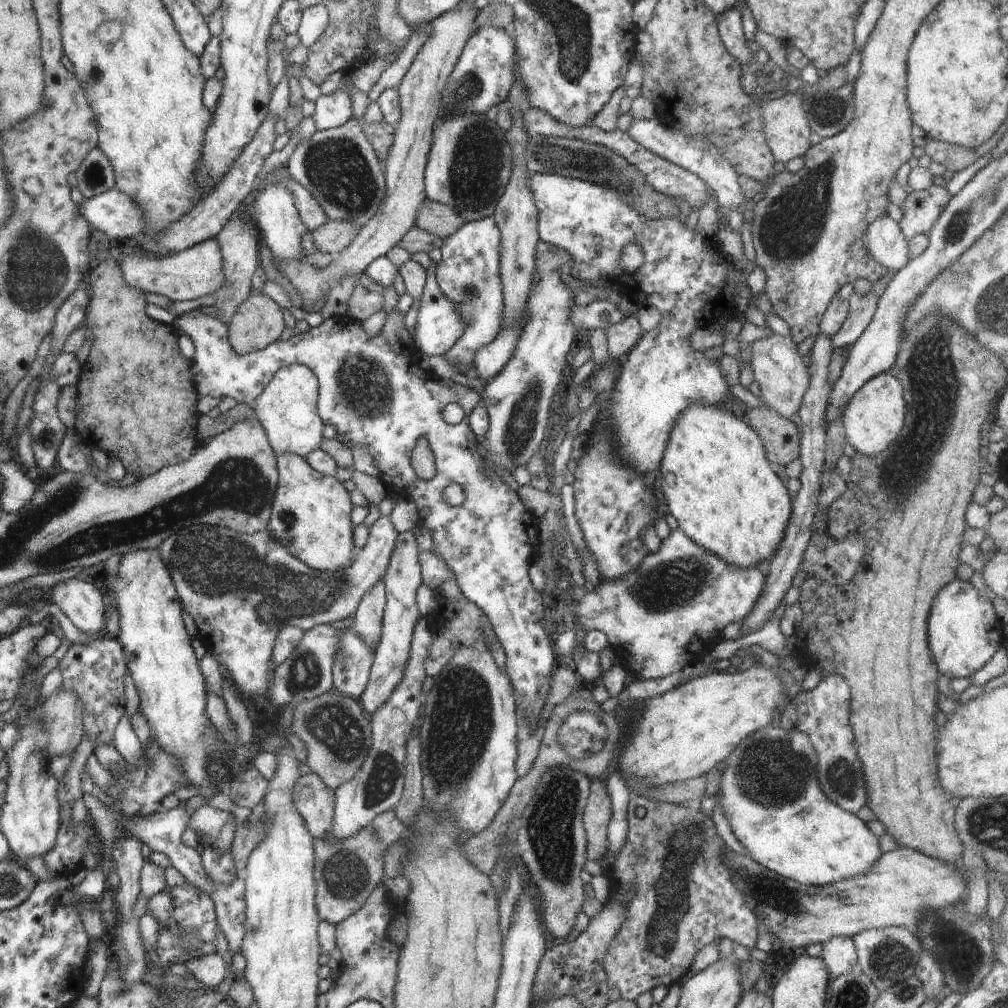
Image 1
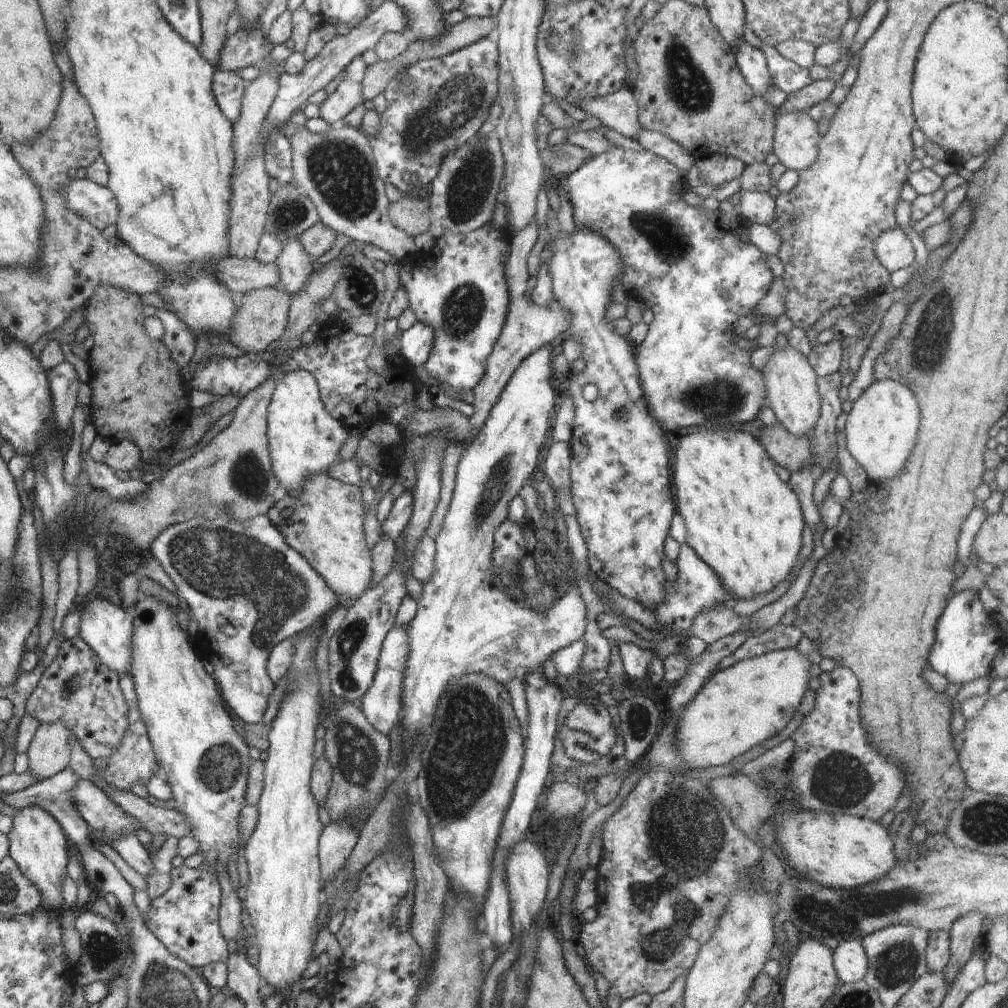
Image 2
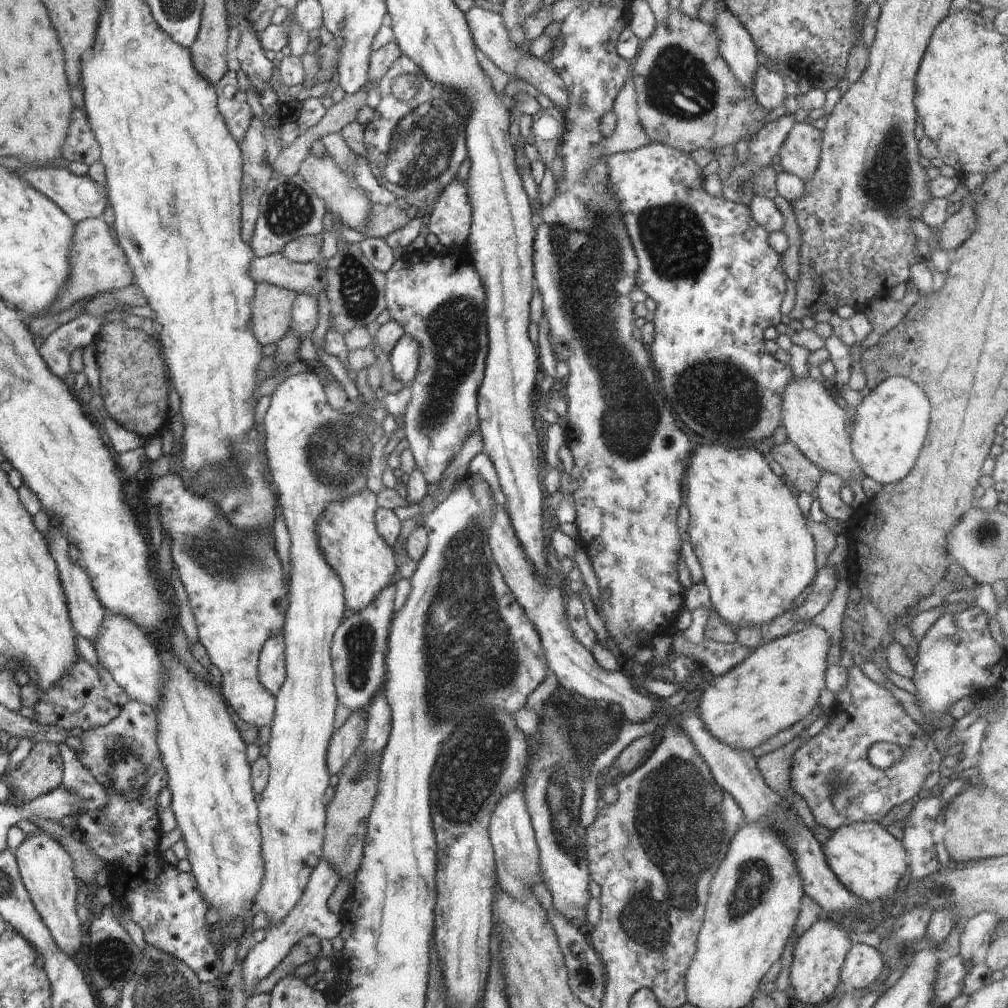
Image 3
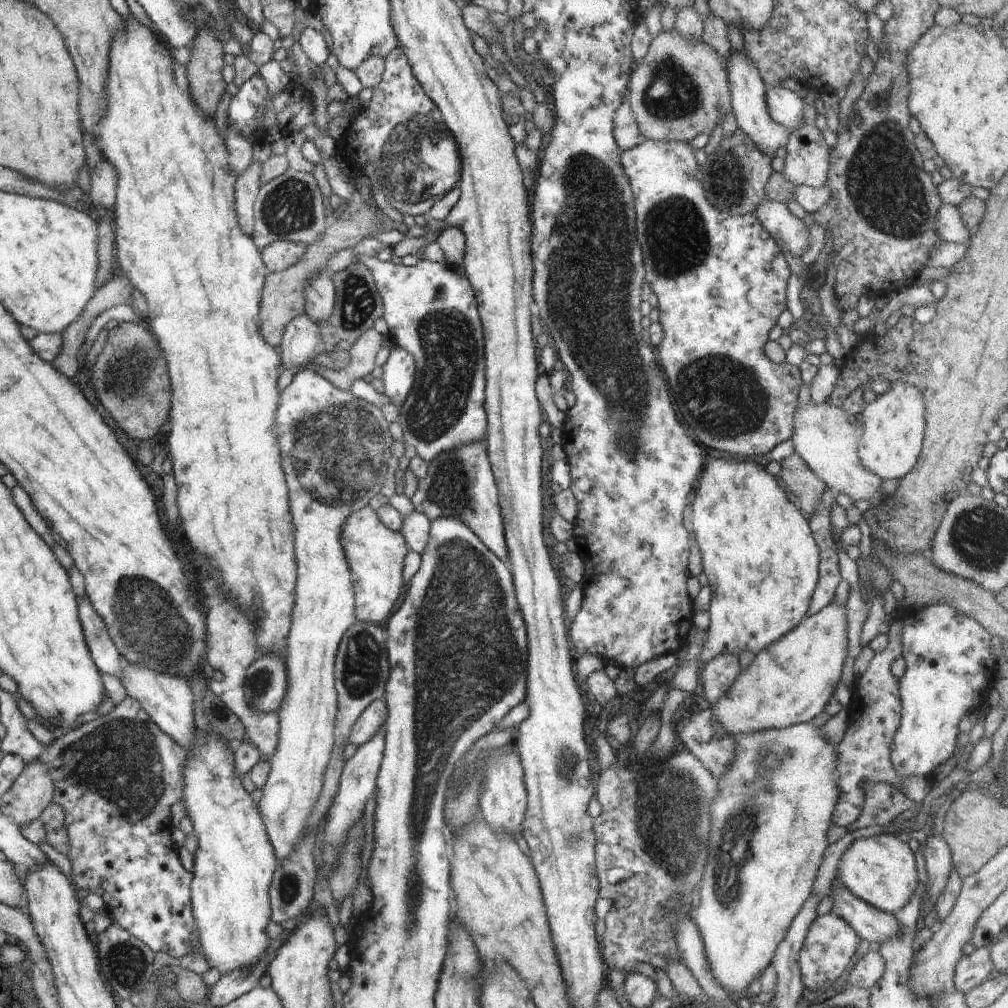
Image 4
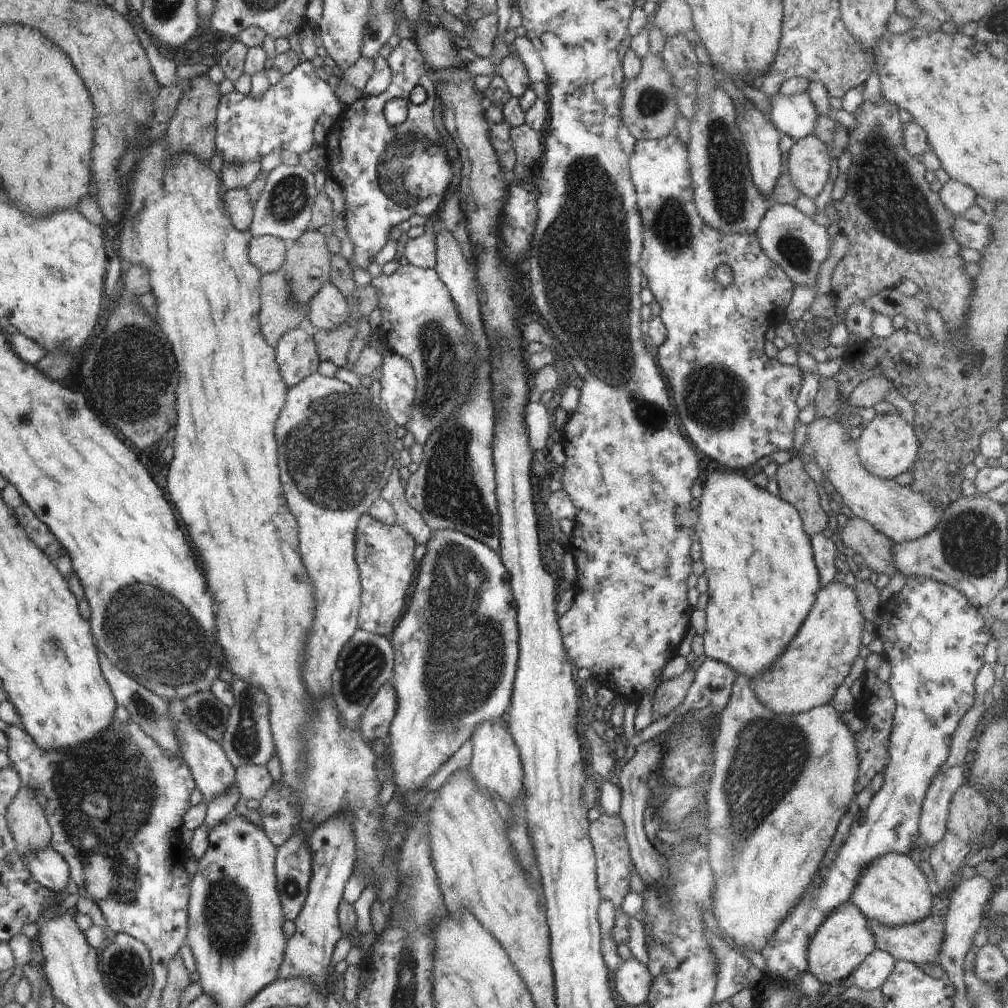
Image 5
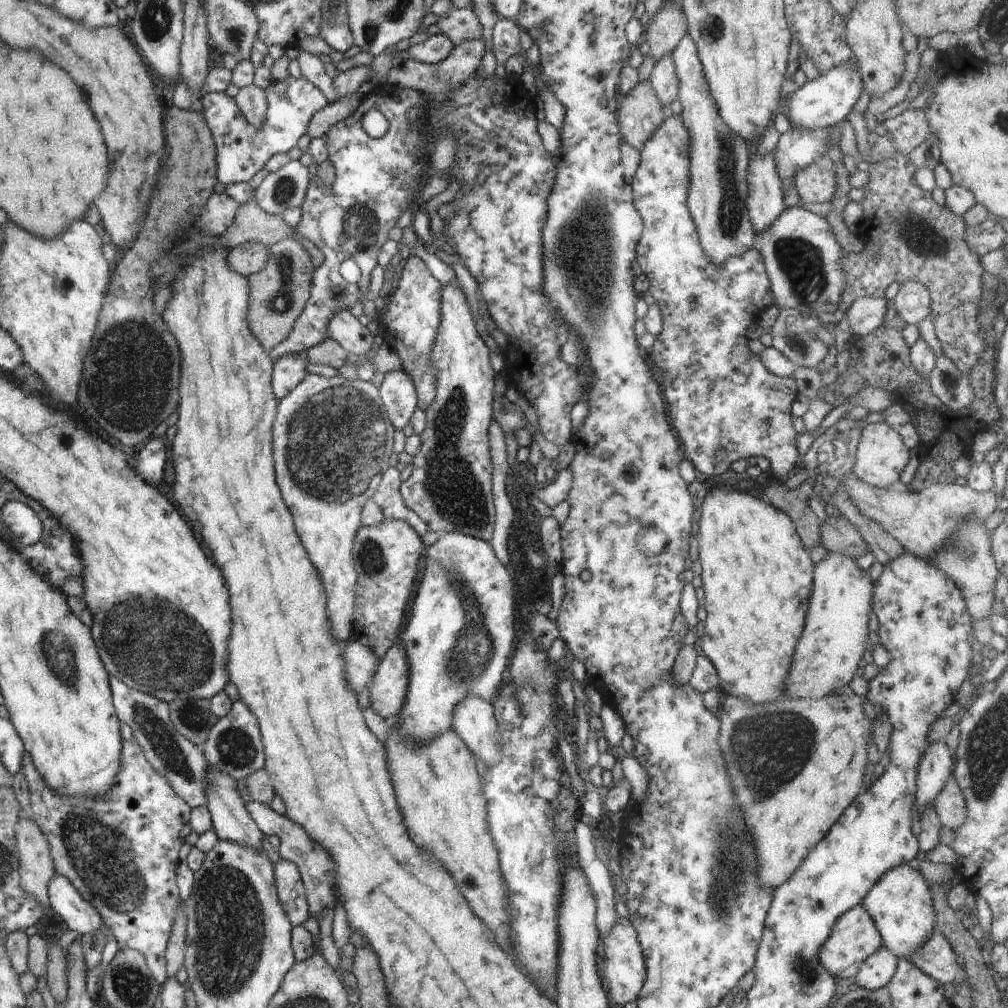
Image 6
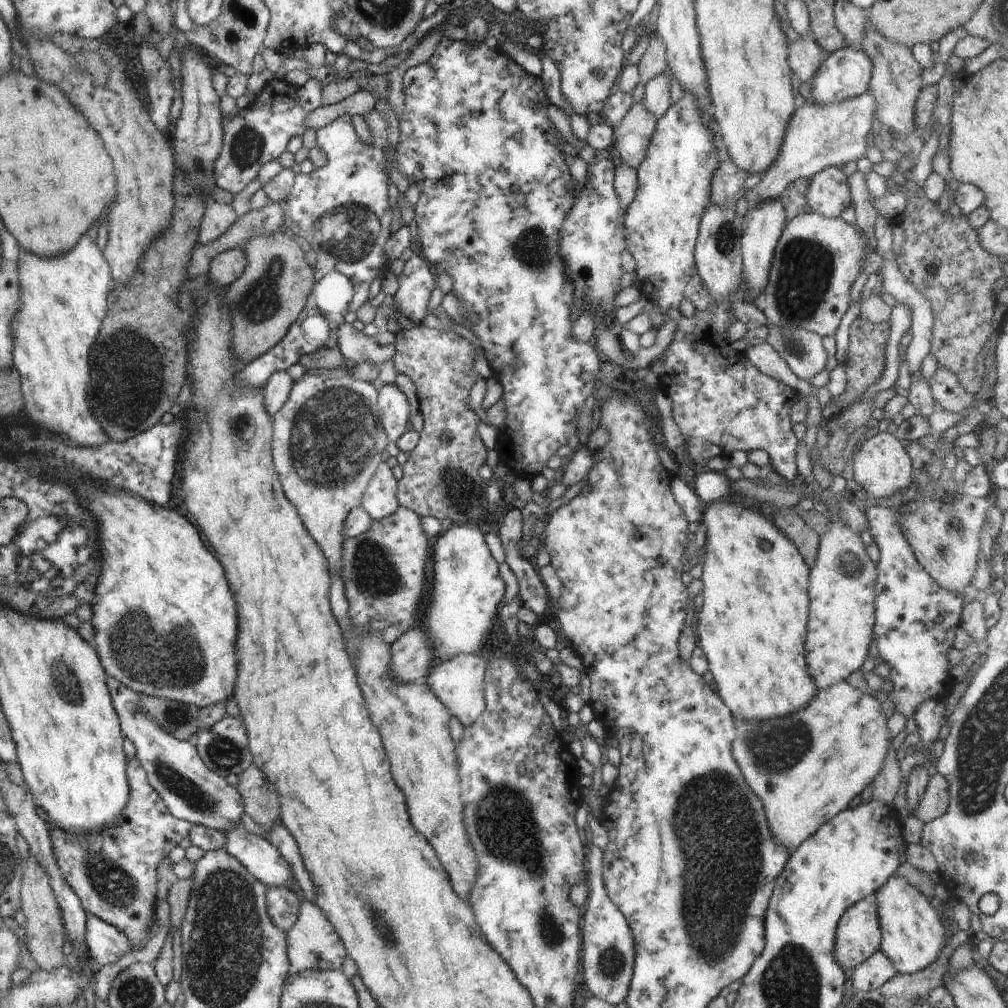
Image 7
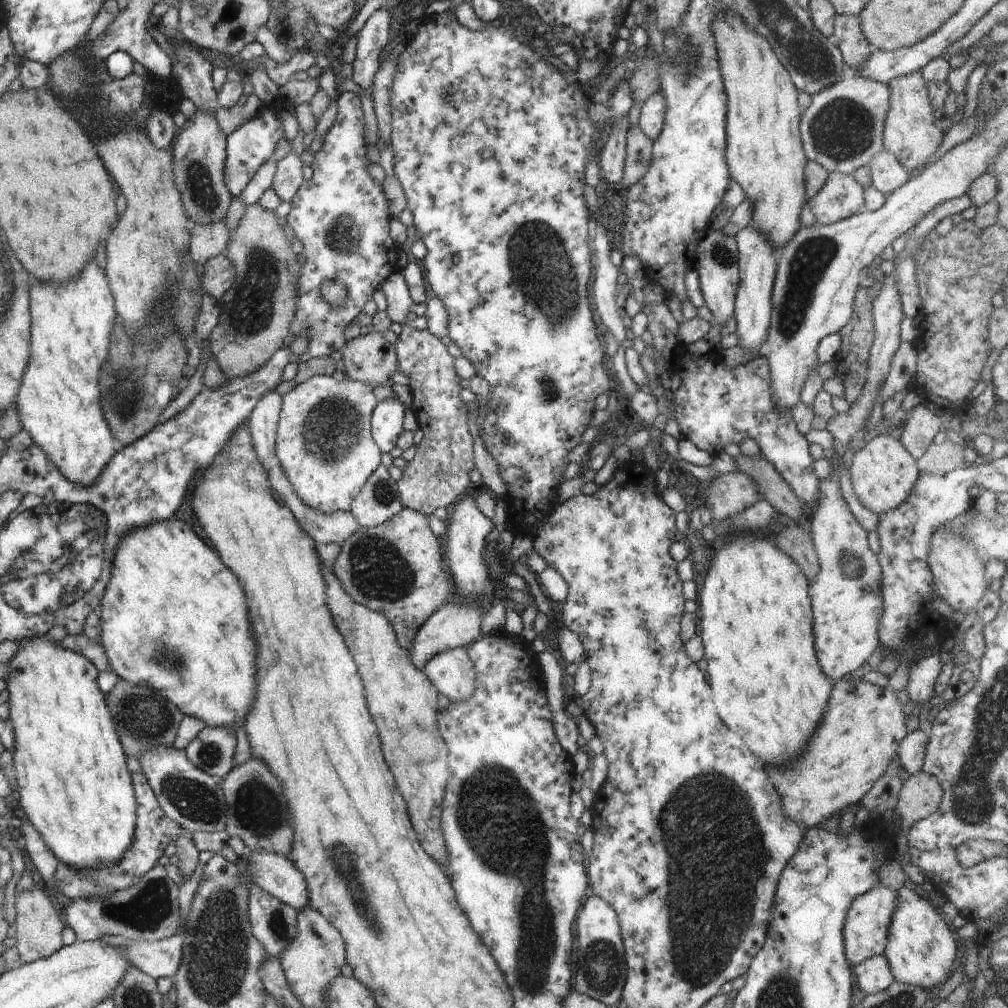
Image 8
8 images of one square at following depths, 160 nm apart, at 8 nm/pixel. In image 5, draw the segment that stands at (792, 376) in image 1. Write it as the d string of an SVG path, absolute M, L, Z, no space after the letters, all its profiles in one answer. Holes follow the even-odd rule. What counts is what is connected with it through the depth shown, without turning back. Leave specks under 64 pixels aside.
M815 417L807 425L807 438L804 446L799 448L798 456L812 456L816 460L825 480L832 490L840 492L844 504L852 510L855 517L869 522L894 543L911 541L934 530L943 507L938 506L933 499L914 492L910 486L903 487L894 479L878 478L868 472L857 455L855 439L838 420Z

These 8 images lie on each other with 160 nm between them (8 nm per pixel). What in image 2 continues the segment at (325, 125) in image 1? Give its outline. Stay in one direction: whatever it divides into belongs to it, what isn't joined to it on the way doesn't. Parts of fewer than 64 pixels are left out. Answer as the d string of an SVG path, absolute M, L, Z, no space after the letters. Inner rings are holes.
M355 58L346 66L338 78L335 87L329 90L328 98L320 105L320 118L332 126L358 106L363 104L362 82L364 81L367 65L364 58Z

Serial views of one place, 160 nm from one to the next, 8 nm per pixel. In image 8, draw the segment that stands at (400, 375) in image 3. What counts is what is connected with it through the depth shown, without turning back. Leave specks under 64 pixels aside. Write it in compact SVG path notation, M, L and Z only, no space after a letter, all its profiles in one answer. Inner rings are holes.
M396 398L377 401L371 416L371 433L381 452L390 452L404 430L405 406Z

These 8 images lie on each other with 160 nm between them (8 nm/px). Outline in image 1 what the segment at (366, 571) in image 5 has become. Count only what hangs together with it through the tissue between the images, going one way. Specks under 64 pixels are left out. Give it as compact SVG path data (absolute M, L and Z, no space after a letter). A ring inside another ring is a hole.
M280 454L276 460L279 479L267 530L272 534L272 538L276 538L278 544L284 546L294 558L298 558L306 566L318 572L338 572L338 570L344 572L350 566L356 550L354 525L350 518L354 504L350 500L350 492L336 478L320 474L305 461L305 458L300 458L296 454Z

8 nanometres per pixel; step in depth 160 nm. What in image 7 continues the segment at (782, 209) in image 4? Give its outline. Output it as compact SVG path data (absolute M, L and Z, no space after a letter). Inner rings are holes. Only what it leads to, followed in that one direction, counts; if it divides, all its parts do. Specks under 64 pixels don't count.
M800 213L788 221L778 240L774 258L768 273L768 282L764 287L760 309L768 319L768 327L792 328L797 326L825 337L834 335L840 320L848 312L850 305L850 288L859 276L860 260L864 259L870 249L864 232L856 226L850 226L840 217L825 217L815 213Z

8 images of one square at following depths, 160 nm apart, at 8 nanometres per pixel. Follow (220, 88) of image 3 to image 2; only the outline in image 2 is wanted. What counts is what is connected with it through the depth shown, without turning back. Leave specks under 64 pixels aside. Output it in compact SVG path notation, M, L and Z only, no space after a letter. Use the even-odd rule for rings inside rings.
M217 71L213 78L213 96L222 114L234 124L240 120L243 106L243 95L249 82L235 72Z

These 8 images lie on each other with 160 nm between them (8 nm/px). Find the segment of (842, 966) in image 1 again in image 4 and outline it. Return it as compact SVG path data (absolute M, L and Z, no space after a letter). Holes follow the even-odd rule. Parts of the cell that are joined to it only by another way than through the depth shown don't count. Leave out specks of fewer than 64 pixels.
M871 948L856 962L847 977L852 987L869 989L882 978L885 971L885 960L877 949Z

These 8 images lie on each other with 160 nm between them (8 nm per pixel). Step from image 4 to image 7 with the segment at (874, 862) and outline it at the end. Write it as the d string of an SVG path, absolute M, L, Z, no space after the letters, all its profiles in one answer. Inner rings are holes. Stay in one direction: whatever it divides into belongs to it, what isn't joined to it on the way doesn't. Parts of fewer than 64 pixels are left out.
M892 875L872 896L877 906L881 930L881 951L892 961L900 975L911 975L928 965L938 956L946 937L947 924L941 922L936 910L916 887L902 877Z

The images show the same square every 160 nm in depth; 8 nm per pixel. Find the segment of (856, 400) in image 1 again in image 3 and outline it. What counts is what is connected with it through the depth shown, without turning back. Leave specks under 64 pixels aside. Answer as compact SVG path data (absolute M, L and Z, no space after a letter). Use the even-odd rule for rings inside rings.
M891 377L872 389L862 403L855 408L856 414L852 417L854 430L852 430L851 448L862 472L866 474L866 477L870 477L881 485L898 482L900 478L904 478L908 474L908 470L912 470L912 466L922 450L922 444L926 440L926 430L928 430L928 422L930 422L928 396L912 380L905 377Z

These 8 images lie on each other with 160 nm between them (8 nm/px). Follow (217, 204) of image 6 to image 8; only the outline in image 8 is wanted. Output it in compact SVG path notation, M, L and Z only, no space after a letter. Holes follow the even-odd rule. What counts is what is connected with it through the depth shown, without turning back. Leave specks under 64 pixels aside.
M219 220L207 225L195 225L191 230L189 253L195 263L205 262L228 249L229 229Z

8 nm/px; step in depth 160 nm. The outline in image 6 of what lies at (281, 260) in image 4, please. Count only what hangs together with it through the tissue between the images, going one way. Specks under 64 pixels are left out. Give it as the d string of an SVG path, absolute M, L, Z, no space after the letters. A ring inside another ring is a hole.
M247 242L229 250L228 264L245 277L264 270L269 259L269 248L257 242Z

